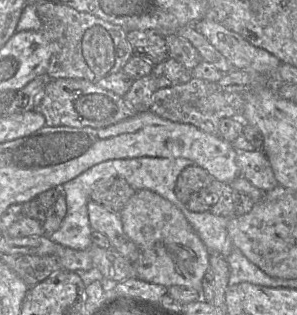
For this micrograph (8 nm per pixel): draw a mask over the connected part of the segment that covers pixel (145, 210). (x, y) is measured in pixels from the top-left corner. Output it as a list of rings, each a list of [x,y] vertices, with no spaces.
[[[141,189],[131,196],[118,214],[124,232],[140,251],[139,258],[134,262],[137,278],[165,287],[179,285],[201,291],[203,277],[209,270],[210,253],[180,209],[159,194],[148,189]]]

